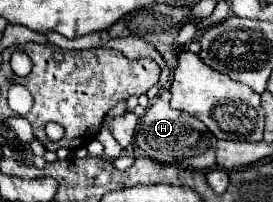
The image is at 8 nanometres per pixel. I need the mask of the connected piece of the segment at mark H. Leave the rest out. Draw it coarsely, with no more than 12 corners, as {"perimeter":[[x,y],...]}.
{"perimeter":[[163,90],[135,144],[161,164],[205,170],[217,138]]}

